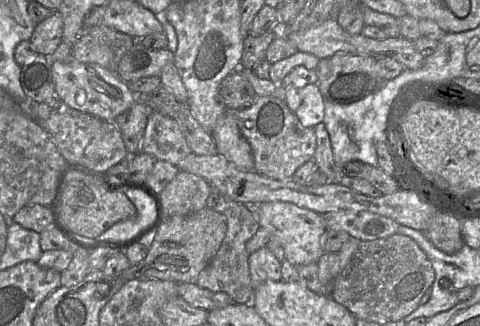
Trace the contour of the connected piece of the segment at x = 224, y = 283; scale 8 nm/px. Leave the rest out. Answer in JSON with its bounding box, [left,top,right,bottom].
[196,202,260,304]

